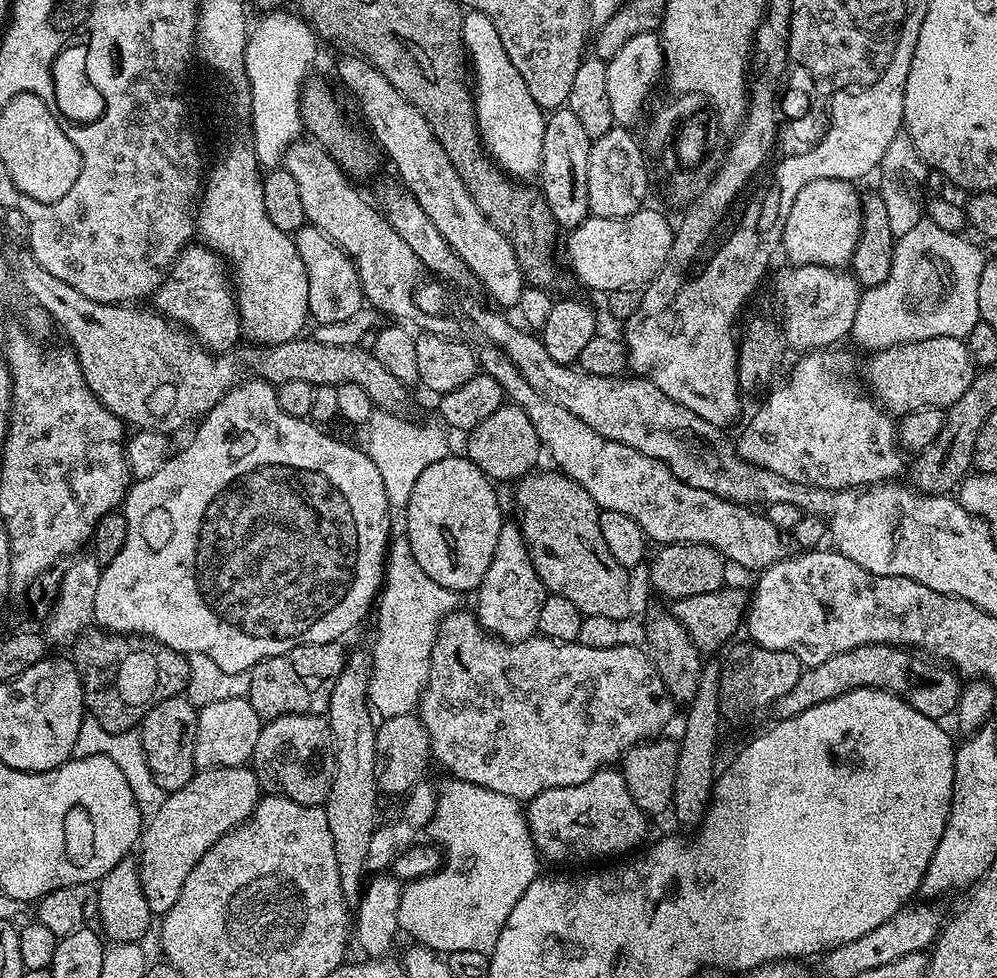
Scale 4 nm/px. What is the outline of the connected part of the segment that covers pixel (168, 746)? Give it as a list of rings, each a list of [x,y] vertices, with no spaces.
[[[184,694],[171,696],[162,702],[158,702],[140,721],[138,731],[142,742],[142,750],[146,754],[146,762],[150,766],[150,774],[154,778],[154,782],[158,782],[158,786],[162,786],[165,794],[182,790],[182,786],[186,786],[186,782],[190,782],[190,778],[196,775],[198,769],[194,762],[194,738],[197,730],[197,705],[190,703],[187,695]]]

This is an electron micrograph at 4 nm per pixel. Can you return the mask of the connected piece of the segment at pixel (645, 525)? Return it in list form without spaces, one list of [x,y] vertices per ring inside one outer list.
[[[484,346],[478,352],[478,368],[490,378],[494,378],[502,386],[505,397],[511,403],[516,404],[526,412],[526,418],[530,418],[530,426],[538,434],[543,451],[552,455],[552,460],[557,469],[563,472],[565,476],[578,482],[590,498],[601,510],[618,510],[618,514],[626,514],[626,518],[634,518],[638,526],[642,526],[645,536],[649,541],[657,545],[666,544],[711,544],[724,555],[725,561],[737,564],[740,568],[756,568],[763,570],[769,568],[774,562],[784,559],[786,549],[784,549],[785,537],[777,530],[772,522],[767,518],[763,511],[753,510],[751,507],[735,504],[729,500],[718,498],[710,494],[710,490],[698,490],[698,486],[686,486],[686,482],[674,475],[672,471],[662,462],[650,458],[646,454],[638,454],[638,450],[630,450],[630,446],[622,446],[622,442],[614,442],[610,438],[602,438],[582,418],[574,418],[570,410],[563,406],[558,406],[555,402],[550,402],[550,398],[542,398],[526,378],[510,362],[506,353],[501,352],[499,348]]]

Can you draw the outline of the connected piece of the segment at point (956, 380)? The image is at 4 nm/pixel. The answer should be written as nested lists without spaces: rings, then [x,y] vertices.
[[[958,337],[926,338],[925,341],[882,348],[869,356],[872,357],[862,364],[863,383],[867,391],[892,414],[913,412],[922,406],[947,410],[966,393],[978,373],[967,343]]]

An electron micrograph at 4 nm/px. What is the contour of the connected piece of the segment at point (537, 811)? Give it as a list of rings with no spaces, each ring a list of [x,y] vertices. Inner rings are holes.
[[[612,766],[600,769],[586,778],[586,782],[578,782],[578,786],[558,786],[538,794],[527,801],[526,815],[537,853],[545,861],[580,864],[576,866],[587,865],[584,864],[587,860],[604,862],[607,856],[620,856],[630,851],[650,824],[649,817],[634,798],[630,798],[623,771]]]

